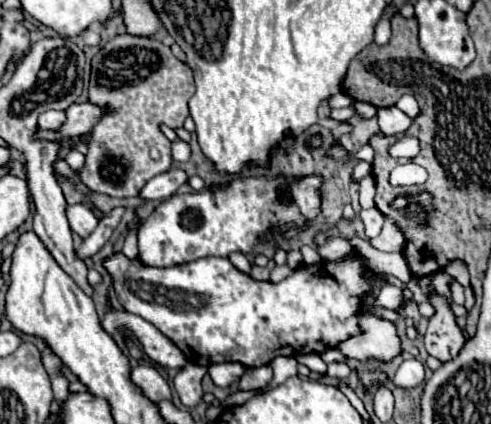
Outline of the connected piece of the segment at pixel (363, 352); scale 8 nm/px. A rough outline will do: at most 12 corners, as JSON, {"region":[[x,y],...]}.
{"region":[[366,307],[366,337],[340,351],[362,363],[390,363],[402,353],[396,325]]}

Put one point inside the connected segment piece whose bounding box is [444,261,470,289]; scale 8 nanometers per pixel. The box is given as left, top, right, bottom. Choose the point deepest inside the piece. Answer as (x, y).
(457, 270)

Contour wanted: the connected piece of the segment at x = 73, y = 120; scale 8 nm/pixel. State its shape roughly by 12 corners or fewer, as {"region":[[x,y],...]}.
{"region":[[76,103],[66,109],[66,125],[58,133],[36,137],[68,141],[96,127],[110,109],[96,103]]}

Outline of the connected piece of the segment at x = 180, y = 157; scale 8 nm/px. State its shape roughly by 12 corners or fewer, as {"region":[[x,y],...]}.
{"region":[[182,139],[172,143],[174,161],[190,159],[190,145]]}

